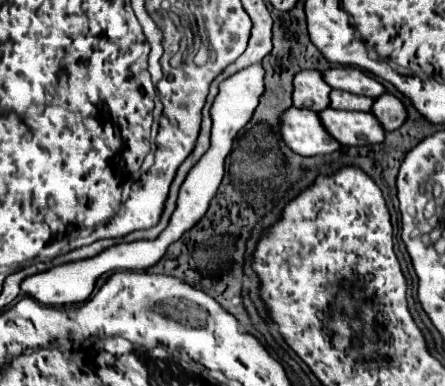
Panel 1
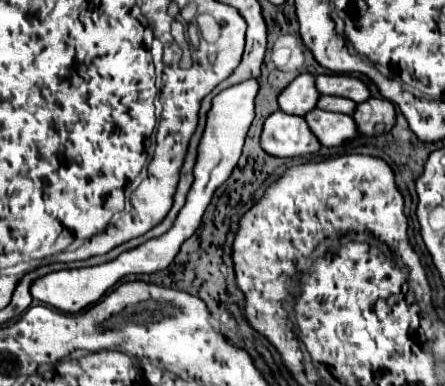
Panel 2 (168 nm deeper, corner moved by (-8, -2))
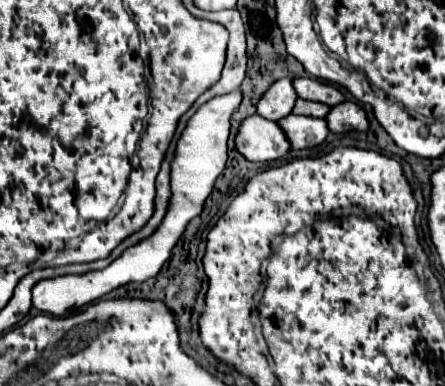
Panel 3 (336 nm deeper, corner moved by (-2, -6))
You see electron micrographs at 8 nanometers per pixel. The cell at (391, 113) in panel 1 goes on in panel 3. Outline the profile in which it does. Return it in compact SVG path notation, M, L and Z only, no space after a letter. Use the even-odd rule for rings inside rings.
M342 102L338 106L334 106L330 110L330 114L326 116L328 126L334 134L348 134L352 130L360 130L366 132L370 128L370 120L366 116L366 110L362 106L358 106L356 102Z

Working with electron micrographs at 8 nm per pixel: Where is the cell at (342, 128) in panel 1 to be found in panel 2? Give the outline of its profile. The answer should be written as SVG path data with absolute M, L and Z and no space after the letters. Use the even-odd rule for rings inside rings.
M312 110L304 116L308 122L308 128L312 134L316 134L318 142L326 148L340 146L346 140L352 140L358 136L356 124L352 116L348 114L336 114L336 112L324 112L324 110Z

